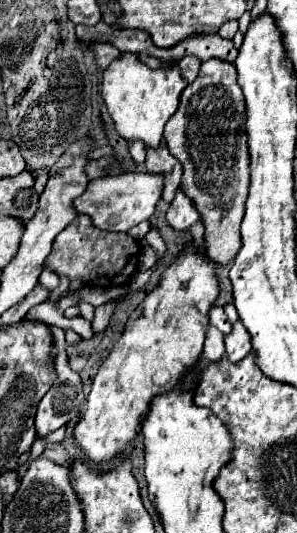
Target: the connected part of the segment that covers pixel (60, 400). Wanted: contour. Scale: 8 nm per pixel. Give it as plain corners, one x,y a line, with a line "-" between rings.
48,325
55,347
57,347
57,381
51,385
51,389
45,393
37,407
35,415
35,429
39,437
45,437
59,427
67,425
73,417
79,415
79,407
85,401
83,389
81,389
81,377
69,367
67,361
67,347
65,347
65,333
63,329

